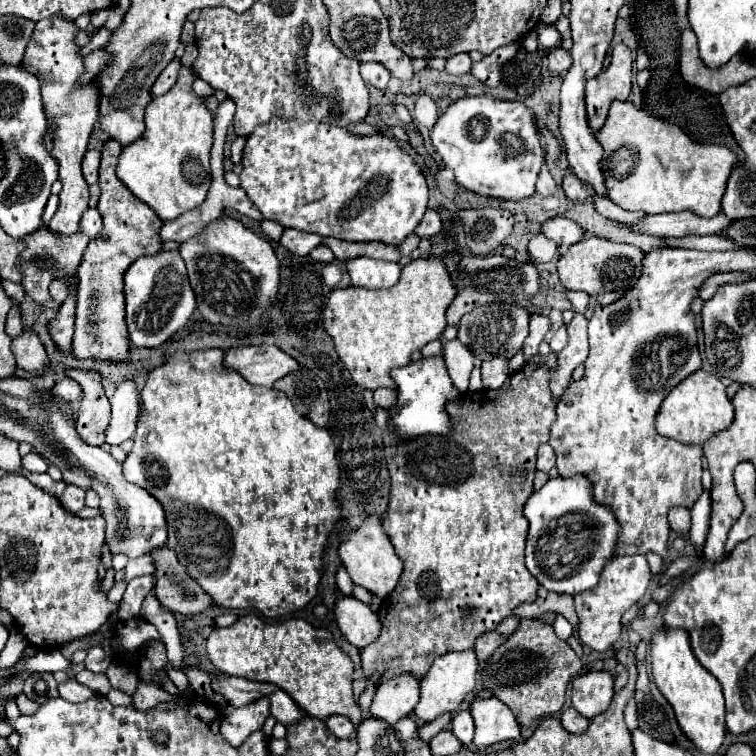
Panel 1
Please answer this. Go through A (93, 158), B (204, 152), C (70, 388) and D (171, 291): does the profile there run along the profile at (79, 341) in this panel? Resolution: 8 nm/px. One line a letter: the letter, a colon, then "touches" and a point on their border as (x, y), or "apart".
A: touches (99, 166)
B: touches (132, 192)
C: apart
D: touches (124, 294)

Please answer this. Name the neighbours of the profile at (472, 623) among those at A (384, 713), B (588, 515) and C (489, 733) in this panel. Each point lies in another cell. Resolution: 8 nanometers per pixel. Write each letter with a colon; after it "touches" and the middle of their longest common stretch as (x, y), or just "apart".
A: touches (398, 674)
B: touches (526, 538)
C: apart

